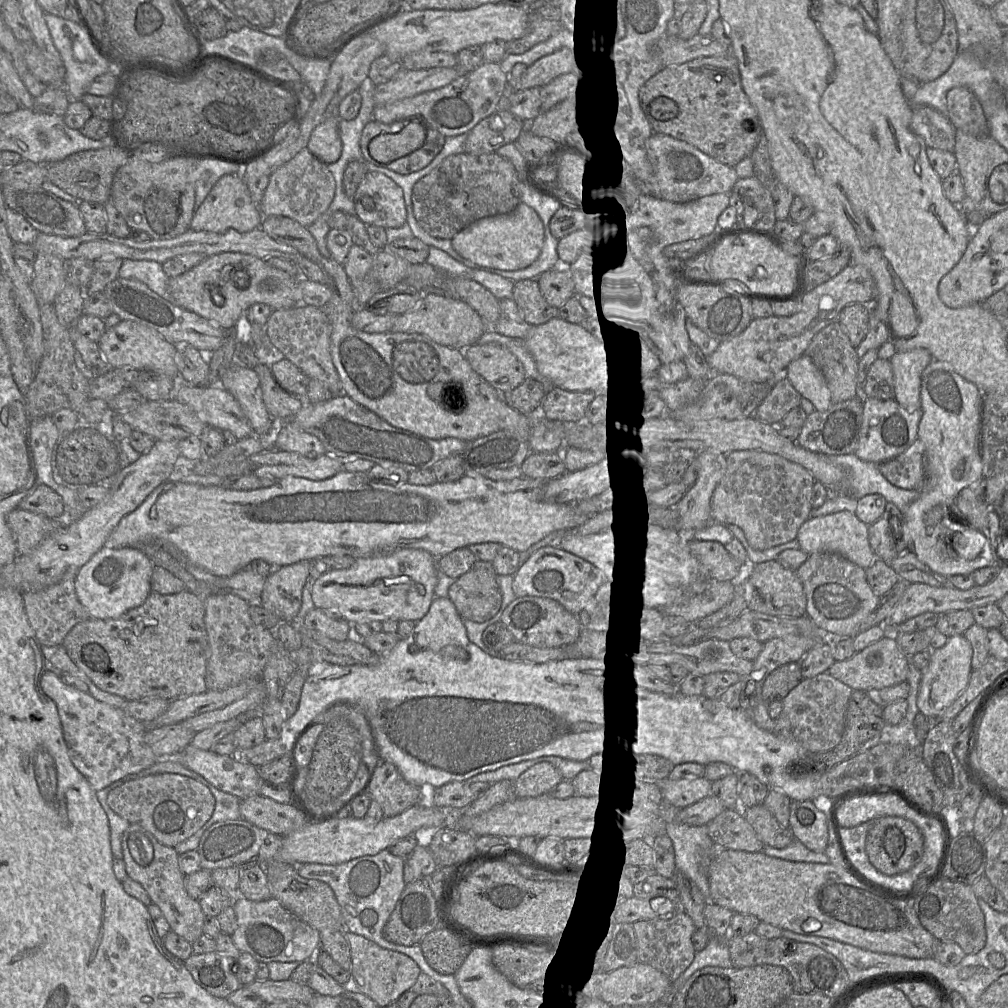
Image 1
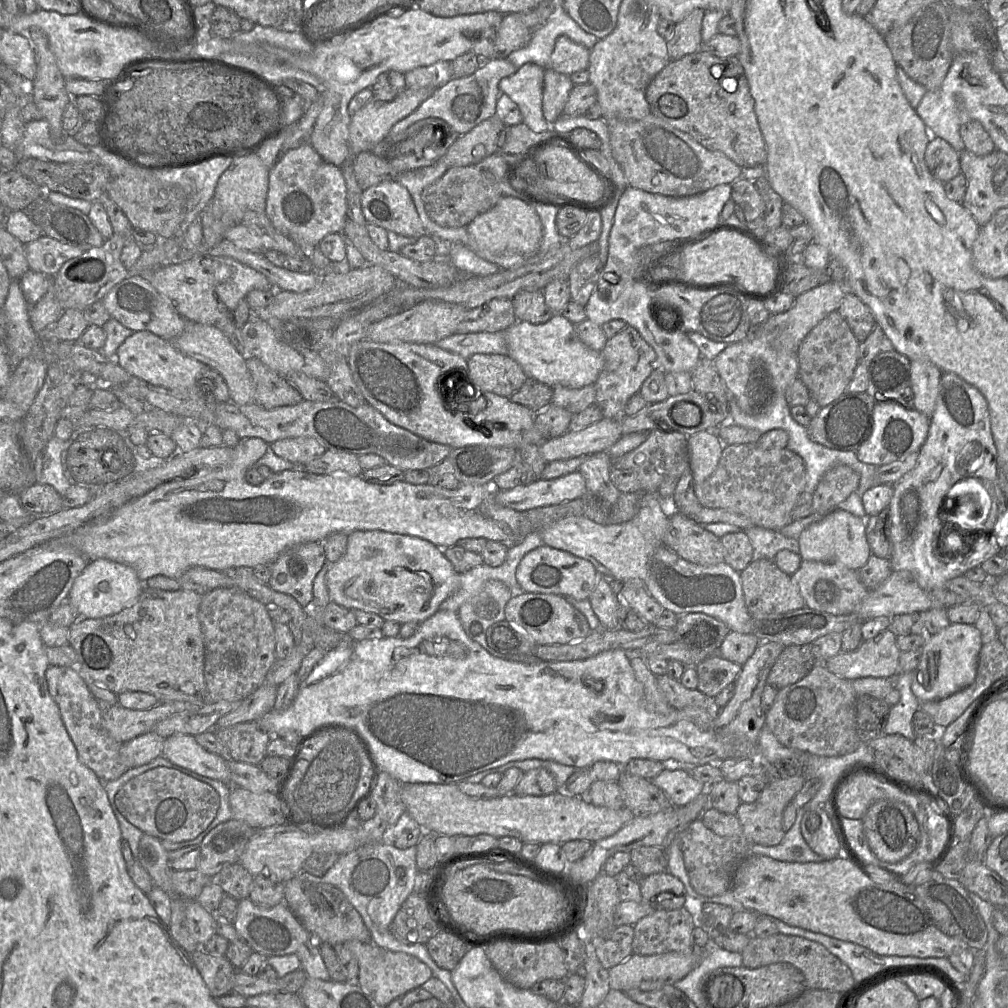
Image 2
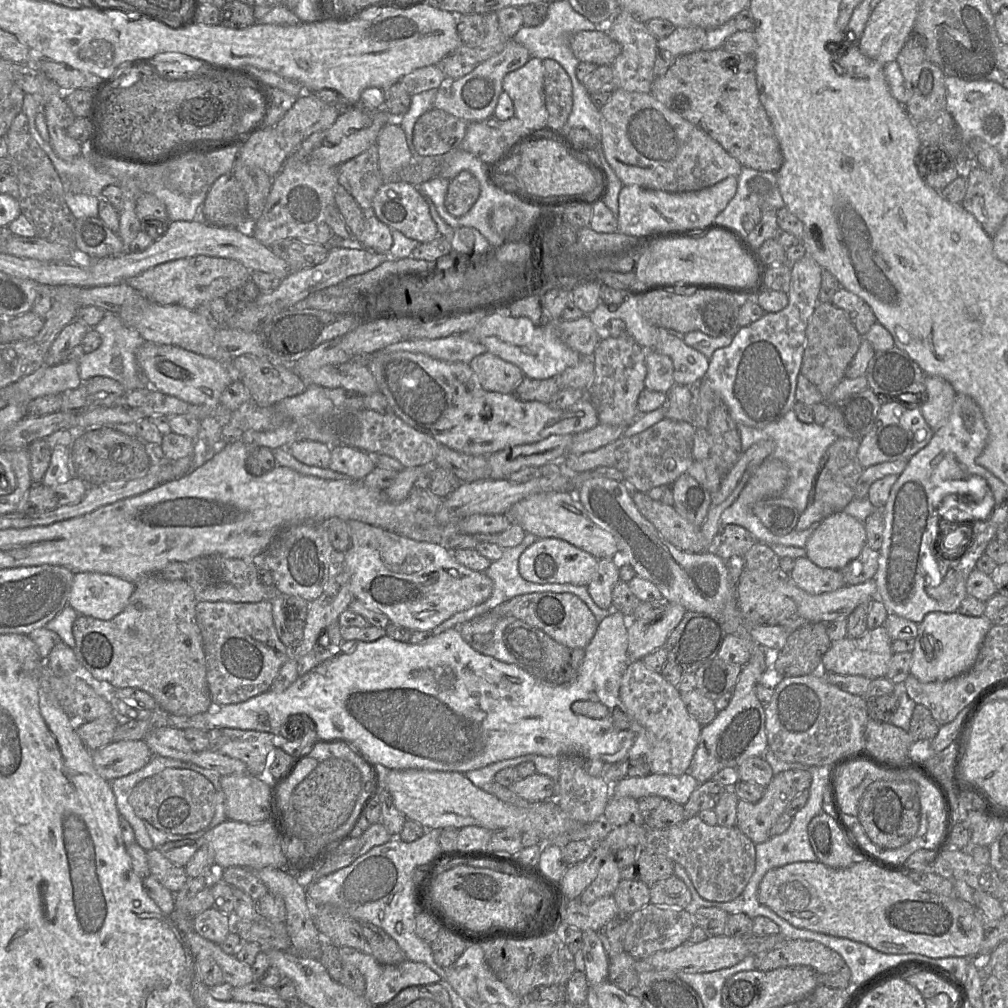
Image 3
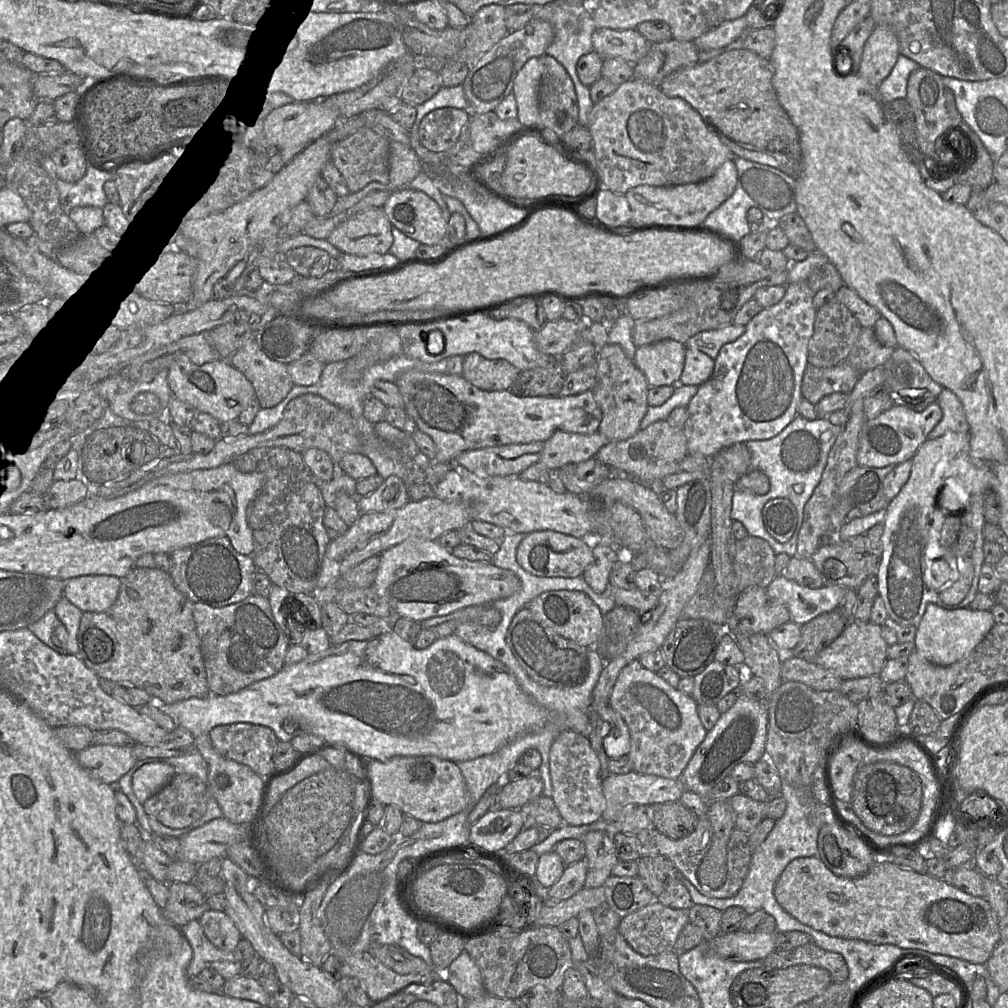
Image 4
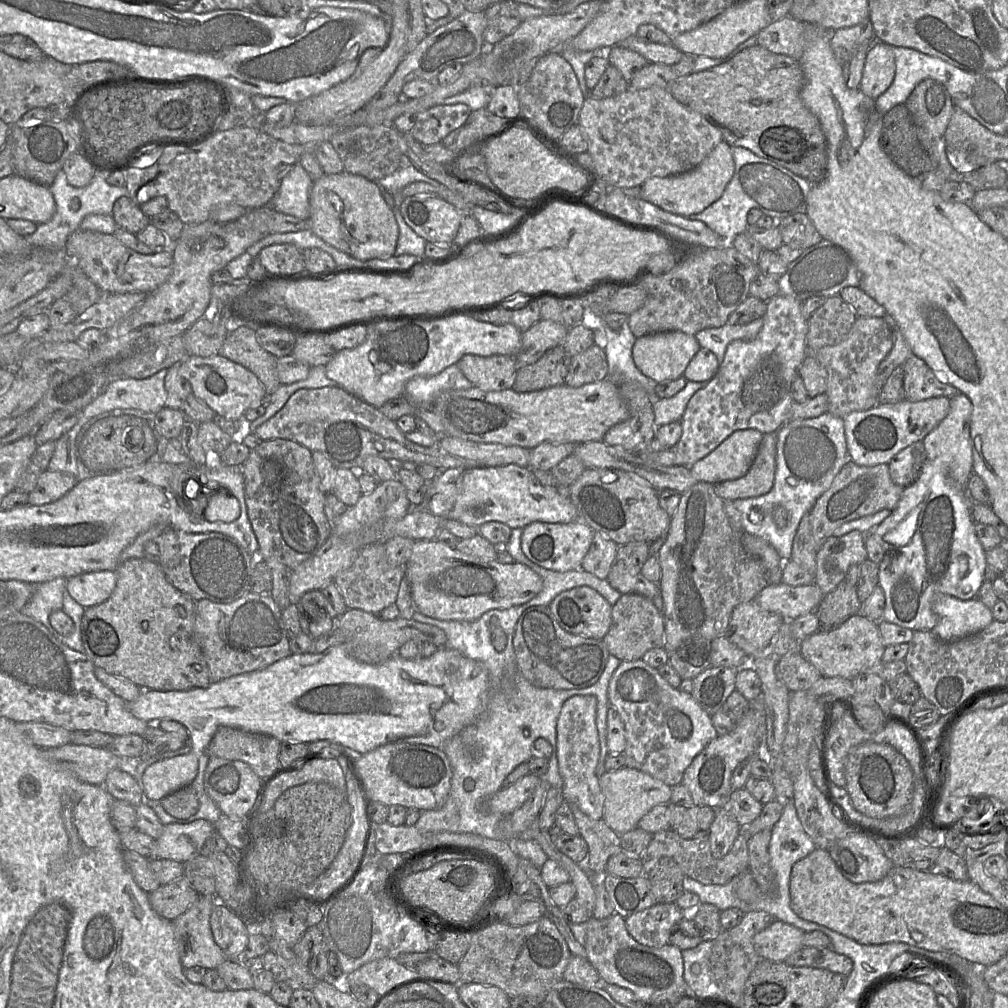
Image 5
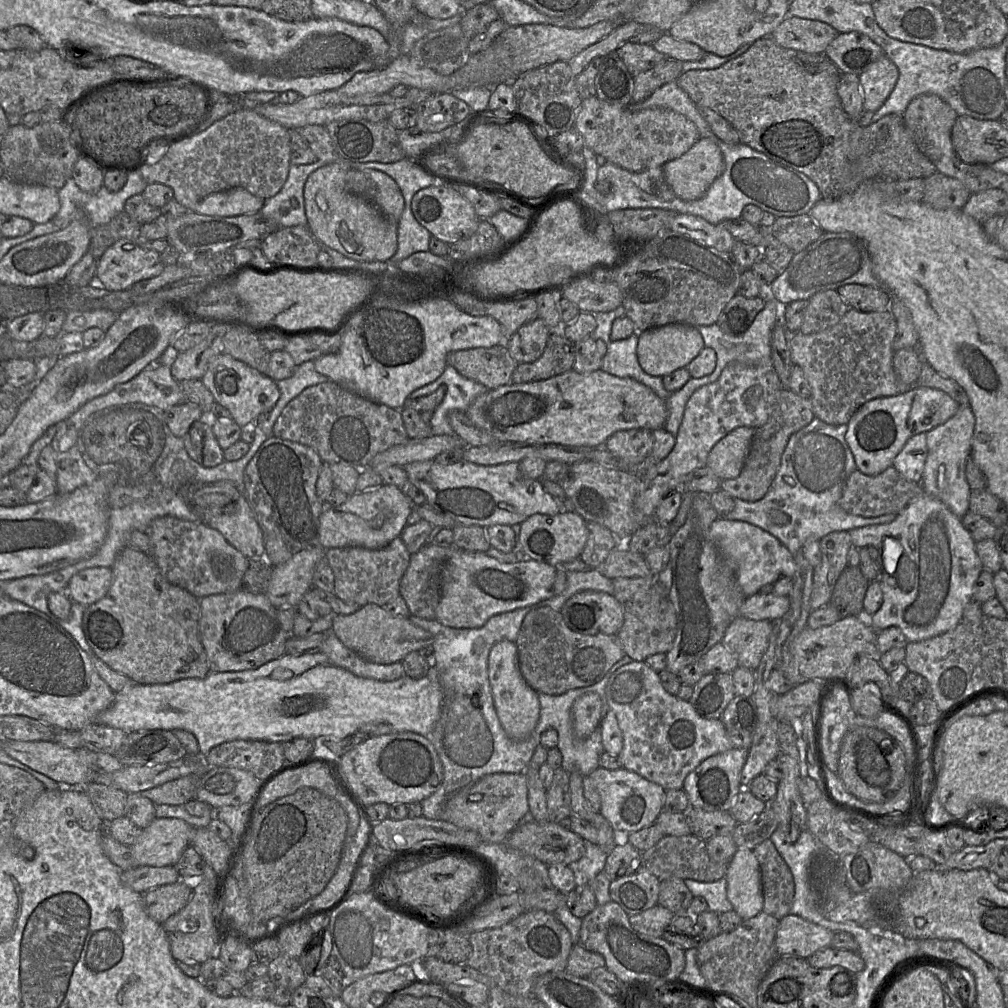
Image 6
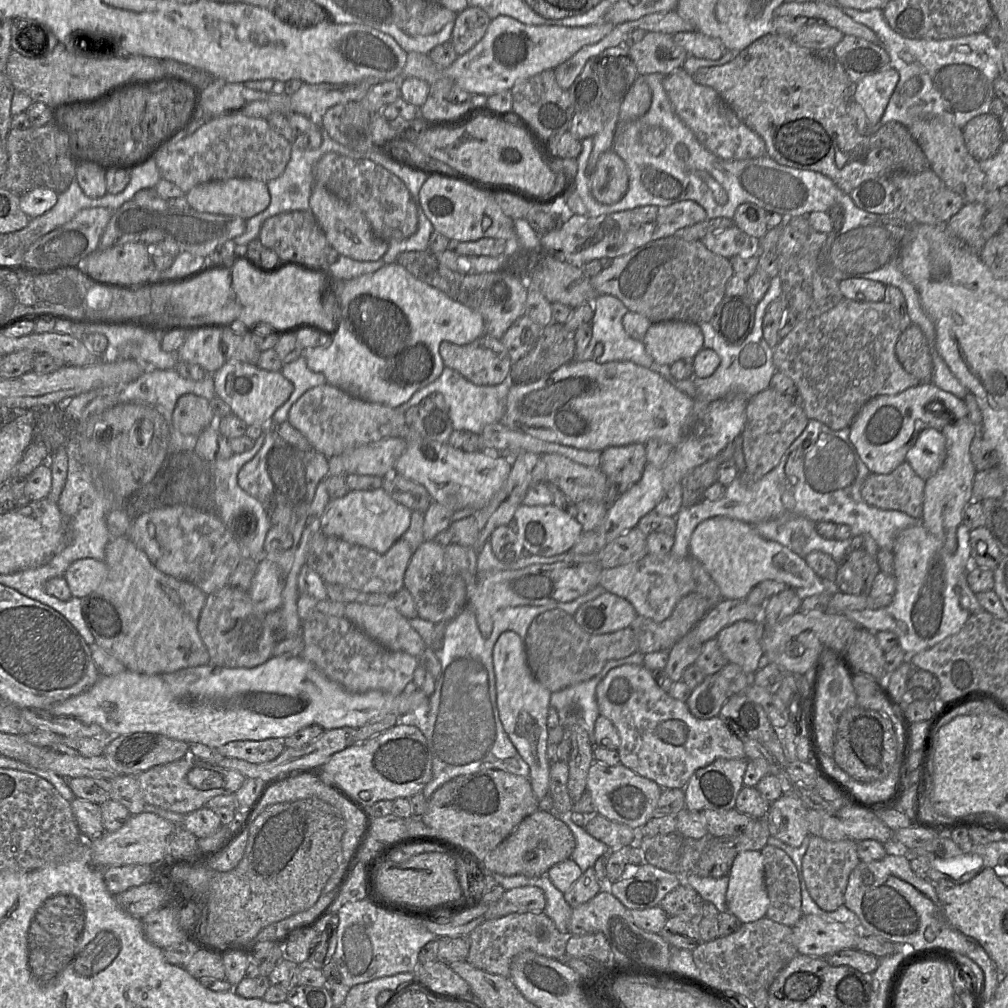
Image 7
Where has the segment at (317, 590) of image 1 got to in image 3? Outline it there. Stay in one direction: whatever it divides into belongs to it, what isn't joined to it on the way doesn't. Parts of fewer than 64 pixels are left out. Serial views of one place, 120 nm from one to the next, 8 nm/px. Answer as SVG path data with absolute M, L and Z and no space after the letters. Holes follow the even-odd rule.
M358 520L347 521L347 526L350 534L350 545L344 552L345 560L343 571L348 573L350 576L350 591L353 598L360 600L367 608L371 610L379 611L385 614L391 623L408 628L412 631L433 631L439 624L452 617L454 614L482 604L492 594L493 581L484 572L471 570L458 563L453 557L452 552L444 543L430 543L413 540L411 538L390 532L381 527L372 526Z

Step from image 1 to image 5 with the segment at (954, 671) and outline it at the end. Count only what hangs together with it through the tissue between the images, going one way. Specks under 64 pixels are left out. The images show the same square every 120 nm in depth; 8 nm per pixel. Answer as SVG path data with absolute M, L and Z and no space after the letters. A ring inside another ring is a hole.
M938 594L932 599L932 610L938 620L931 631L944 642L977 633L994 620L991 609L977 598L961 600Z

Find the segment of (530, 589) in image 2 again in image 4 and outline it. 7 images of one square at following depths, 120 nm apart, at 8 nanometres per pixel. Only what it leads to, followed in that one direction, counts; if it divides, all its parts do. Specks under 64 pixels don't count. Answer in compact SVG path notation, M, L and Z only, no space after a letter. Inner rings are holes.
M545 530L526 535L517 549L518 564L527 572L539 577L576 578L582 576L593 561L593 546L585 539Z

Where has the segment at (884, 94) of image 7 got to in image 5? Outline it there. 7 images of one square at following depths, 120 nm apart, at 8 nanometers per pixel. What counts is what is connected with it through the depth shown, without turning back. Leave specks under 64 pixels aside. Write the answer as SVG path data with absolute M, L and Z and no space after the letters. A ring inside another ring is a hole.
M877 40L867 51L859 89L876 100L893 83L895 71L893 47Z

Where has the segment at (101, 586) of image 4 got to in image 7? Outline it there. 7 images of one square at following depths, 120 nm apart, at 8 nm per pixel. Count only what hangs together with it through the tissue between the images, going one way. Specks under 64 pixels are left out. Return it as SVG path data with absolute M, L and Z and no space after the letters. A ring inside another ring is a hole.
M83 558L73 562L63 577L72 596L84 598L101 585L106 575L107 565L103 560Z

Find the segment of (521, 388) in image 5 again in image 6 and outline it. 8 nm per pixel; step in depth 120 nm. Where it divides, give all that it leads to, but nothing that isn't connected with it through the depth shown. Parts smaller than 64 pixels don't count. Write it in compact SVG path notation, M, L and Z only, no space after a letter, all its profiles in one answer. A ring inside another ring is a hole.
M561 330L552 331L542 356L534 362L519 363L511 383L521 384L563 374L573 369L575 342L567 339Z

